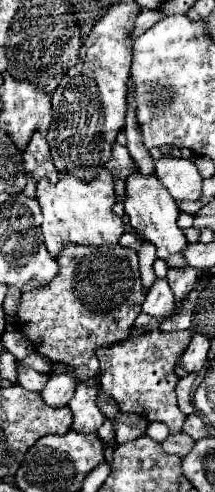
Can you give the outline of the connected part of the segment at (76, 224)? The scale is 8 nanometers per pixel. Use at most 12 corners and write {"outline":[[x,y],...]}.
{"outline":[[114,176],[40,180],[42,234],[56,260],[66,244],[116,246]]}

